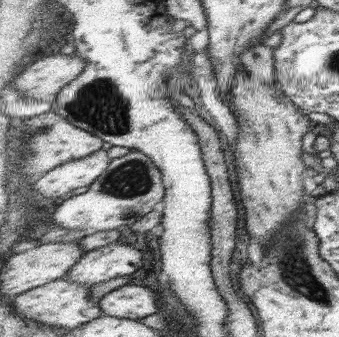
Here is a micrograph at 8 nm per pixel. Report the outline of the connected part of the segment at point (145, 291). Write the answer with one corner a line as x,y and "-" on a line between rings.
130,283
104,296
99,305
104,315
131,320
159,312
157,294
151,288

